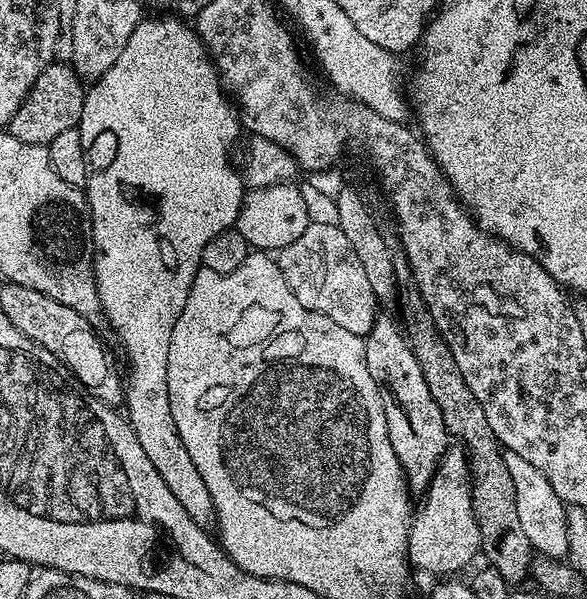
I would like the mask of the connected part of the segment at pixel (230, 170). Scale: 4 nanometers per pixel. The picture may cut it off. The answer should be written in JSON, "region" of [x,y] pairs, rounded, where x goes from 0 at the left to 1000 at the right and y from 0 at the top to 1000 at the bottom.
{"region":[[[283,27],[239,33],[227,58],[220,58],[220,72],[213,72],[213,85],[199,92],[199,105],[157,140],[162,142],[157,149],[147,150],[131,214],[148,245],[174,222],[196,227],[196,264],[170,289],[157,287],[150,294],[145,327],[169,513],[174,528],[182,528],[184,539],[196,548],[216,594],[213,694],[254,773],[261,773],[267,793],[281,800],[281,813],[302,826],[302,840],[322,853],[329,873],[358,885],[366,876],[363,833],[356,813],[349,813],[349,800],[342,800],[336,780],[329,780],[329,766],[322,766],[302,726],[288,679],[288,566],[295,566],[295,546],[308,519],[315,519],[315,499],[322,499],[329,466],[344,444],[349,409],[395,381],[411,352],[417,327],[414,297],[387,264],[387,242],[409,234],[411,210],[402,177],[390,172],[388,157],[330,47],[303,27]]]}

